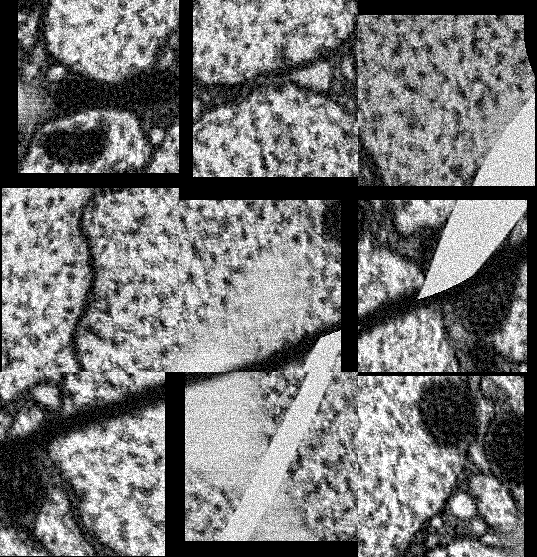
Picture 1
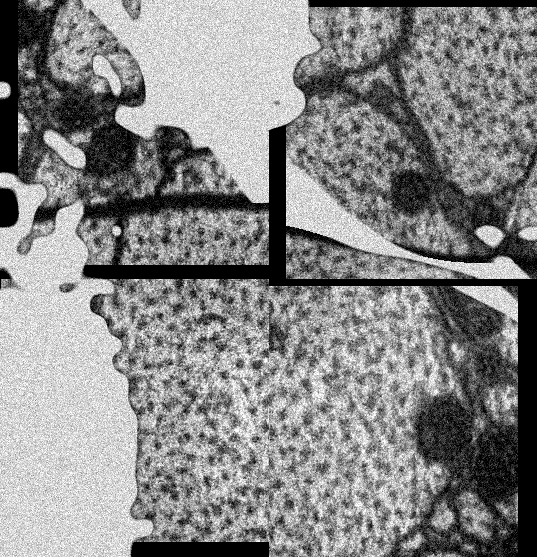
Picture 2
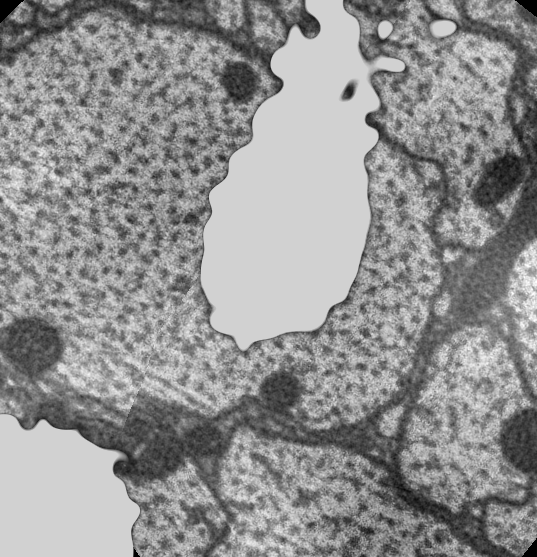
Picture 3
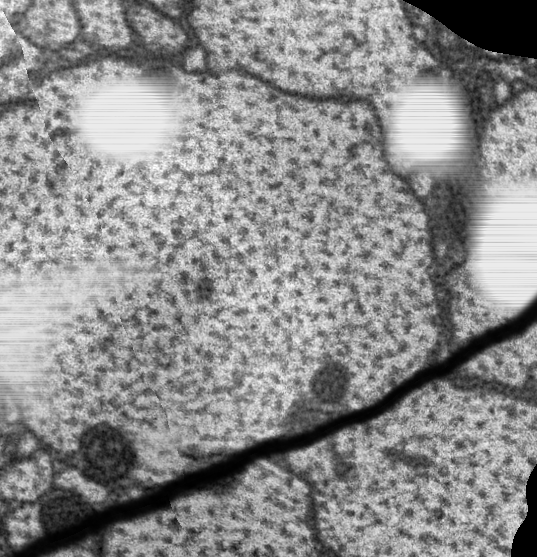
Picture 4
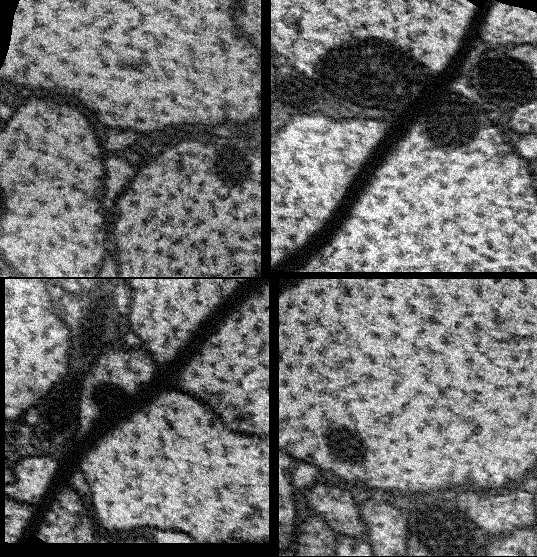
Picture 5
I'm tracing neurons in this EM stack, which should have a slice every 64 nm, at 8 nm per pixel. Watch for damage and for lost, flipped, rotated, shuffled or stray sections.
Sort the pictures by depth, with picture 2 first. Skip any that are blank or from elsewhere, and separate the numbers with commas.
2, 5, 1, 3, 4

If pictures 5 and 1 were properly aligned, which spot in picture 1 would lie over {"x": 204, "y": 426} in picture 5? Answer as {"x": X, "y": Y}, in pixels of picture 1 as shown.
{"x": 70, "y": 303}

